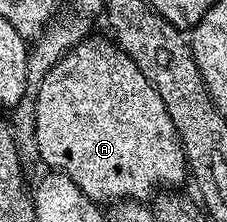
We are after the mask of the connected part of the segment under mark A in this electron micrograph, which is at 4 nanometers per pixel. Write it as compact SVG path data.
M93 36L83 38L81 42L77 42L76 45L70 47L66 51L66 55L37 83L38 98L35 97L33 103L34 131L36 132L38 156L43 163L47 162L47 167L51 171L62 171L68 175L79 186L84 196L97 204L110 204L115 200L146 200L146 197L149 199L159 188L181 187L178 185L185 178L187 181L188 178L188 165L185 153L182 151L182 143L174 129L172 120L168 116L168 108L164 108L164 100L160 100L160 92L147 80L144 72L140 72L140 68L136 68L134 61L122 51L121 46L115 44L109 37L106 38L93 38Z

